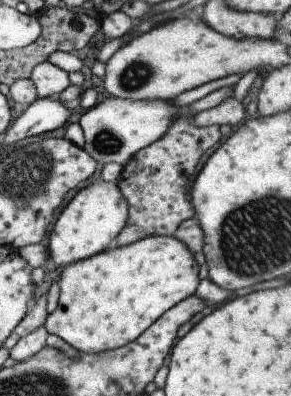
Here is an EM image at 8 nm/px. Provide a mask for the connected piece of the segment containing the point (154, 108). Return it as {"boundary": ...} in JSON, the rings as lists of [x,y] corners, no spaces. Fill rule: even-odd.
{"boundary":[[[106,96],[84,112],[77,122],[83,134],[82,148],[100,164],[114,163],[122,167],[133,154],[156,142],[168,130],[177,109],[170,101],[162,99],[130,100]]]}

